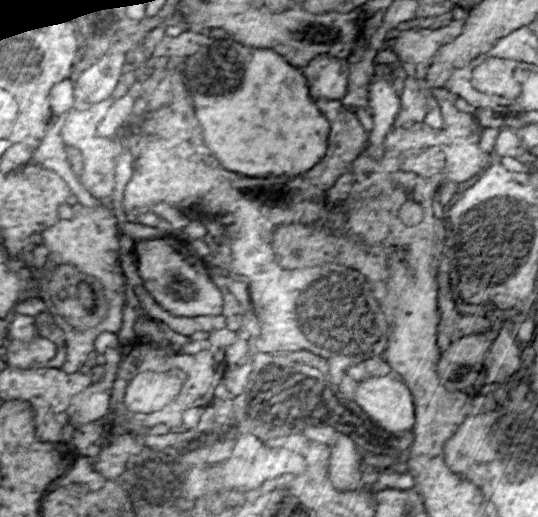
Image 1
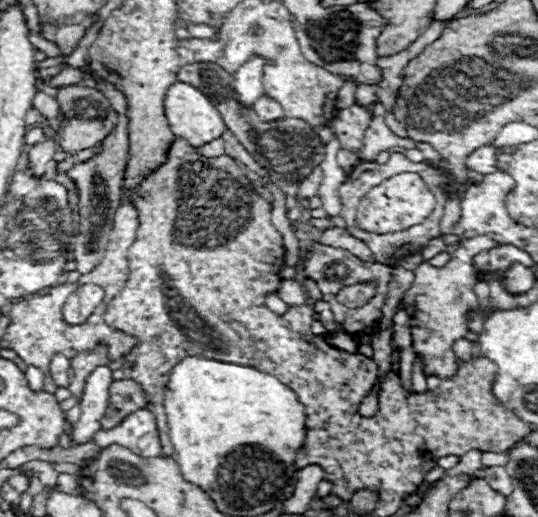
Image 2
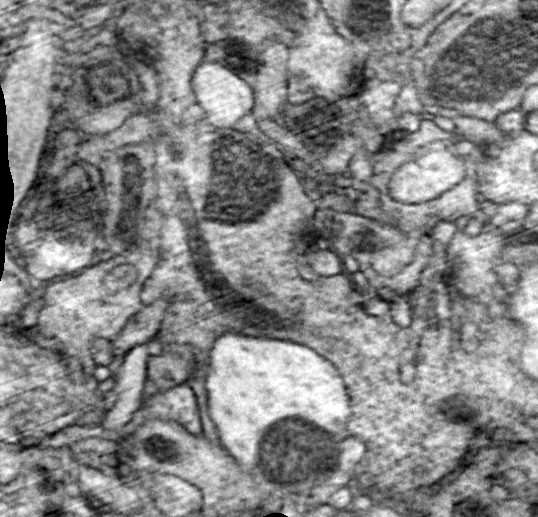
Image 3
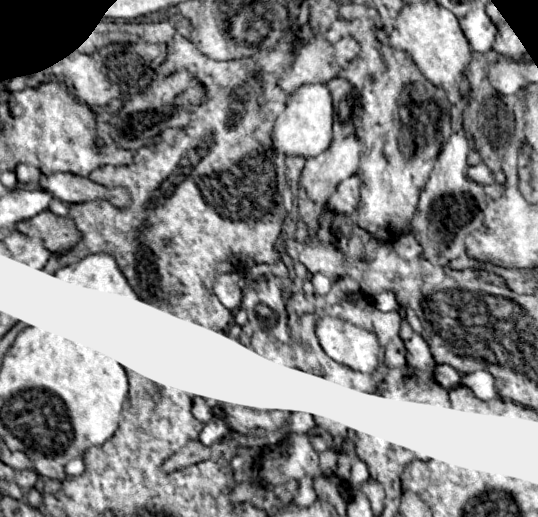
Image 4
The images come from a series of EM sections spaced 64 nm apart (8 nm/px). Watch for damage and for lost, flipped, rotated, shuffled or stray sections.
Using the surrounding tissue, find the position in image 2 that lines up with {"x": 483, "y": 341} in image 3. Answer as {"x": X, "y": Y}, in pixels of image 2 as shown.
{"x": 444, "y": 376}

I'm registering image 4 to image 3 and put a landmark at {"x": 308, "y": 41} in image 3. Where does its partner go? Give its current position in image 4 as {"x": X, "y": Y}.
{"x": 398, "y": 169}

